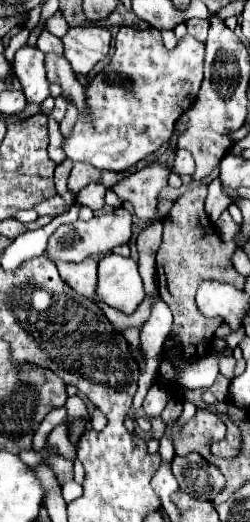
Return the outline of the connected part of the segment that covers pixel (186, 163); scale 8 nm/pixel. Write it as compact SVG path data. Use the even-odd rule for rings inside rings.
M178 149L172 171L178 173L178 175L184 175L184 173L186 173L186 175L192 175L192 173L194 173L194 159L192 159L192 155L188 155L188 151Z

